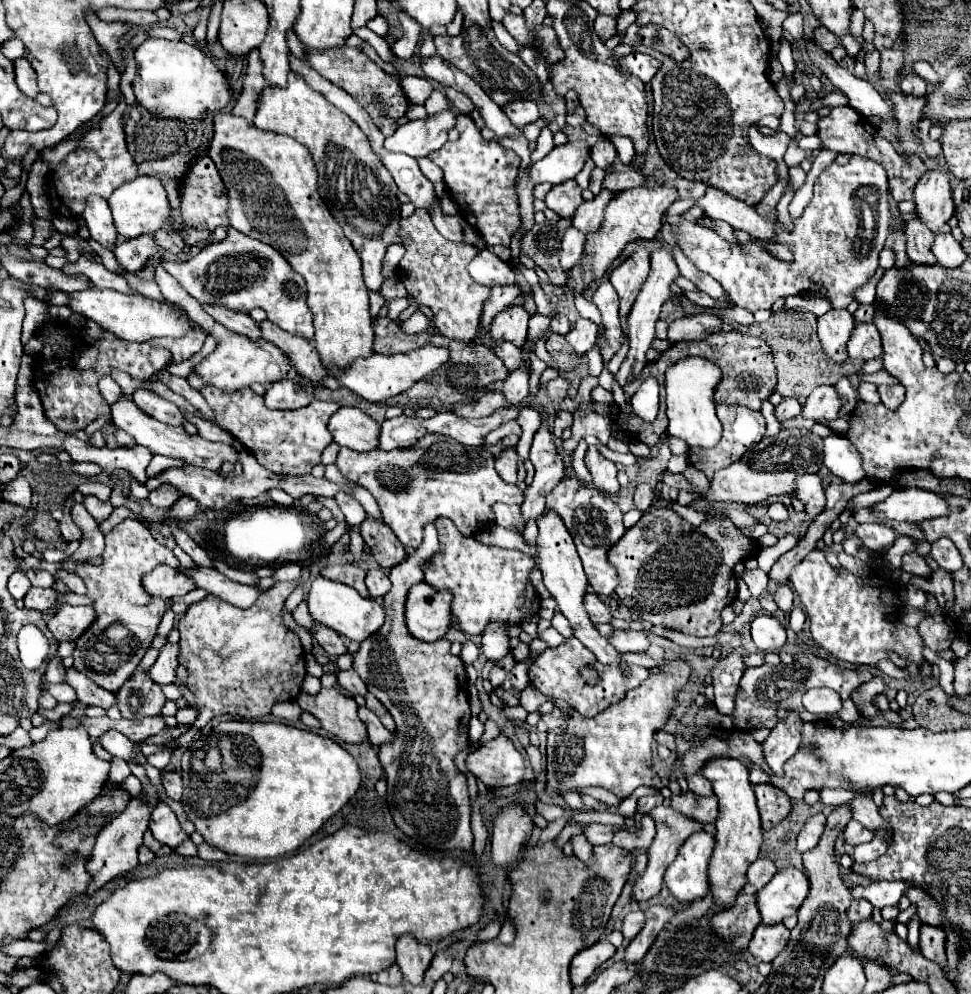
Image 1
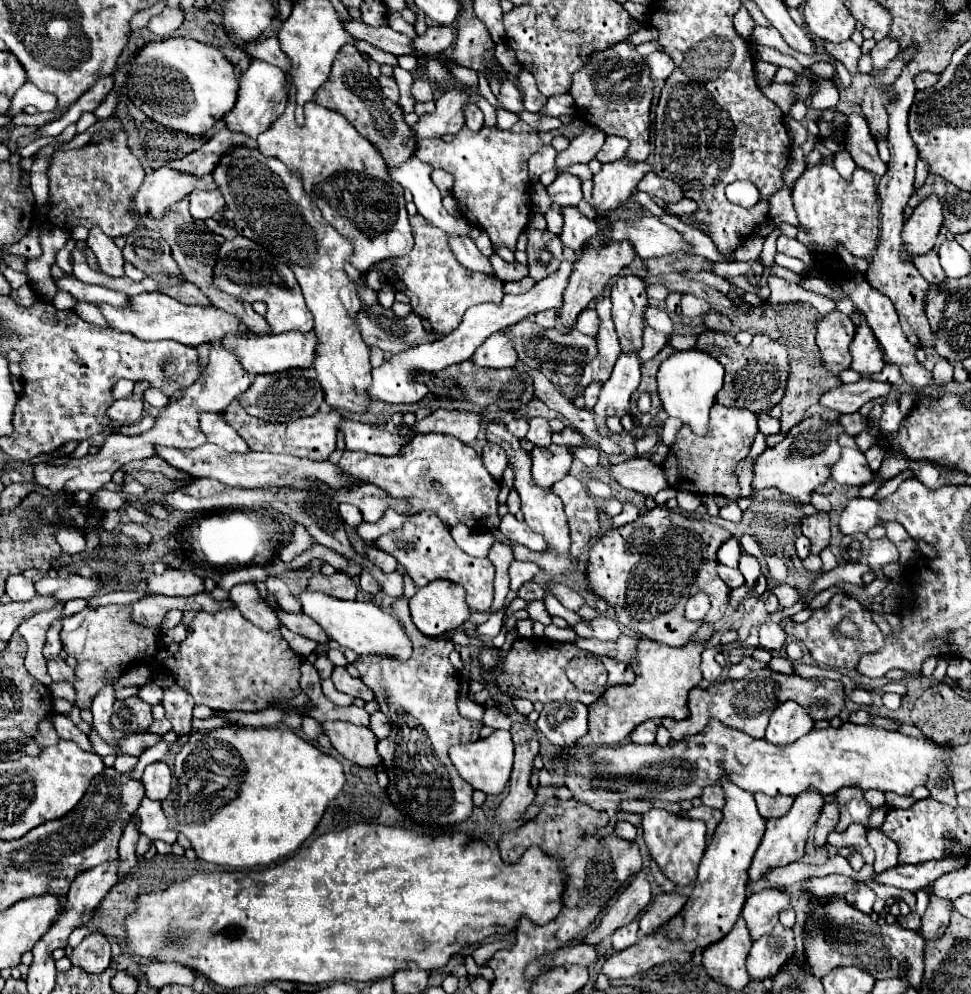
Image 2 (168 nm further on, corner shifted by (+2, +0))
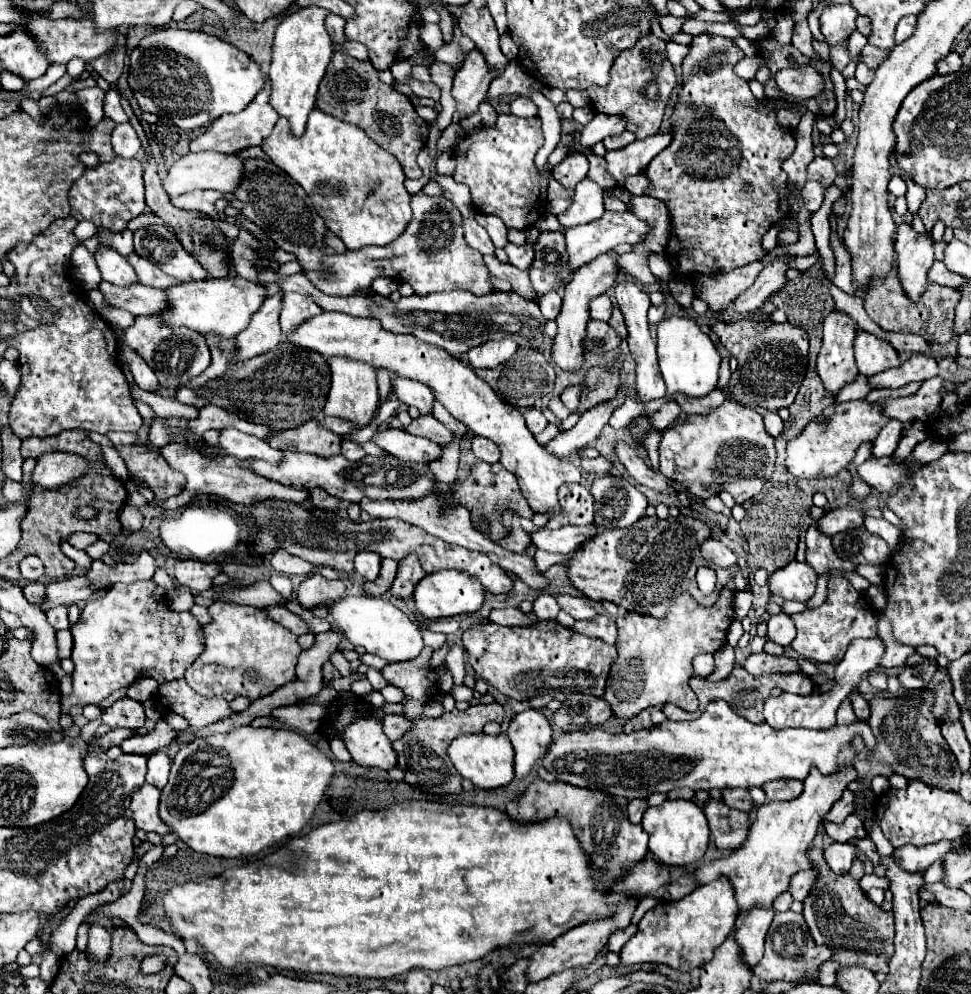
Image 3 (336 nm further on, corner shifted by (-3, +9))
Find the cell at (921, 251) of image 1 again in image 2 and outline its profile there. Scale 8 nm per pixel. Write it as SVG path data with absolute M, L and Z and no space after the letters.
M932 251L928 253L928 257L916 257L914 261L916 269L920 271L920 275L930 283L930 285L940 285L946 281L946 273L942 271L940 263L938 263L938 255Z

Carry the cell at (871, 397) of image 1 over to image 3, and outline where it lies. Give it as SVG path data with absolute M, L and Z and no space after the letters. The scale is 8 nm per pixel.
M935 376L921 384L917 394L907 398L885 398L881 402L881 414L887 418L899 418L901 422L907 420L929 420L939 412L939 386L945 384L945 378Z

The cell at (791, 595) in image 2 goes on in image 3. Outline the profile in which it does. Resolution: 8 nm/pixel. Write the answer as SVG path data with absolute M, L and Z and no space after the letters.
M793 560L785 568L769 576L769 588L773 594L783 596L785 600L805 602L813 596L817 584L817 572L809 568L807 562Z

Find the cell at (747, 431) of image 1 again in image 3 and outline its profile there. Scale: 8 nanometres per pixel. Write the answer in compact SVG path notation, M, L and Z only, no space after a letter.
M725 400L719 408L711 410L709 414L693 414L687 416L687 420L683 420L681 424L667 428L663 432L659 456L661 456L661 474L683 484L691 494L705 500L713 494L719 494L721 490L727 490L729 494L733 494L737 504L743 504L747 498L759 494L765 480L771 478L775 464L775 440L765 432L761 414L733 400Z

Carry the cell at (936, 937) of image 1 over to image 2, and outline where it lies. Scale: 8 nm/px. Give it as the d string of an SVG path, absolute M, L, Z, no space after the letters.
M938 895L930 897L928 909L922 917L922 937L924 939L940 939L950 923L950 913L952 913L952 901L950 899L940 899Z

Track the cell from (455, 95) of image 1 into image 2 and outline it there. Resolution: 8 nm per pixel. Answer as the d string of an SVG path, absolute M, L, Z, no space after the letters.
M470 103L466 107L466 125L472 129L472 131L480 131L484 127L484 115L482 111L478 109L478 105Z

